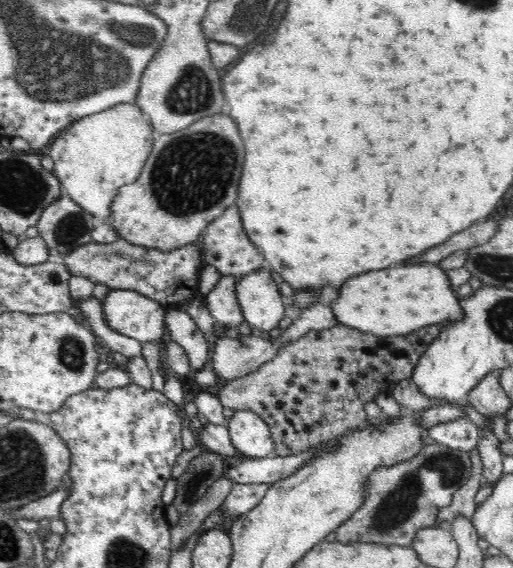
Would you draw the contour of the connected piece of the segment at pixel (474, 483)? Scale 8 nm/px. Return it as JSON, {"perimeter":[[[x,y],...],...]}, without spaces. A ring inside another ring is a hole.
{"perimeter":[[[474,449],[468,452],[471,458],[470,478],[460,486],[460,489],[452,494],[450,506],[444,506],[436,514],[436,522],[447,520],[452,522],[458,515],[464,515],[472,519],[472,514],[476,512],[476,494],[485,484],[486,474],[482,470],[482,459],[480,453]]]}

